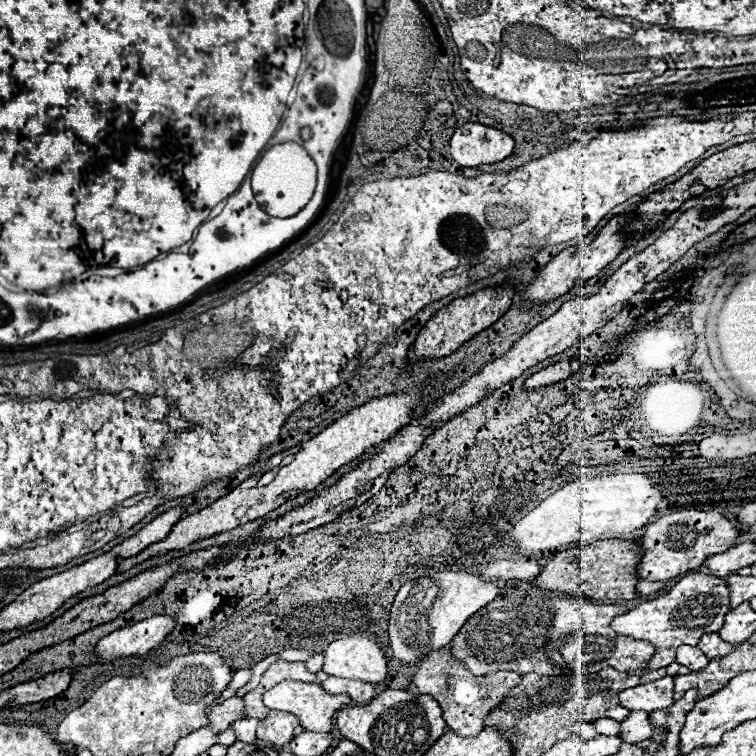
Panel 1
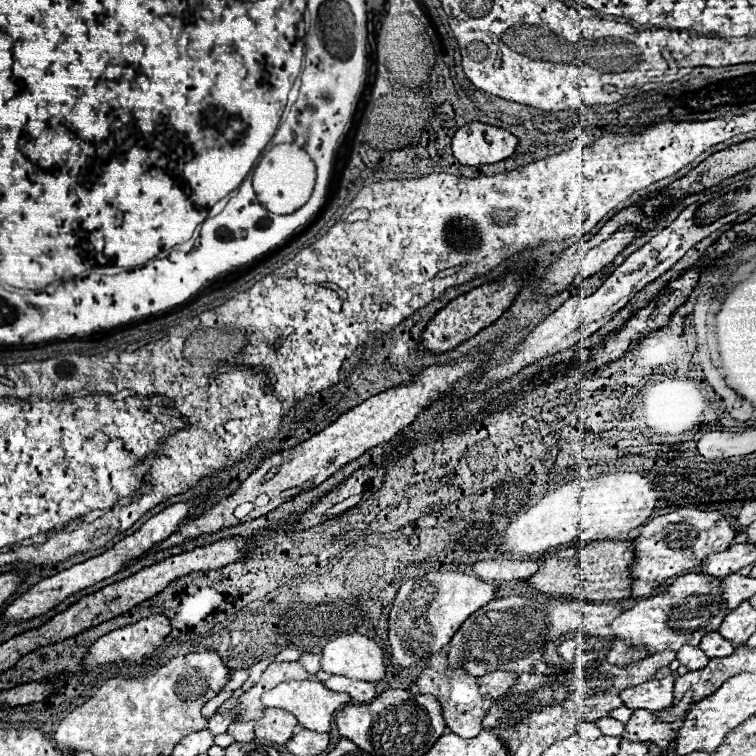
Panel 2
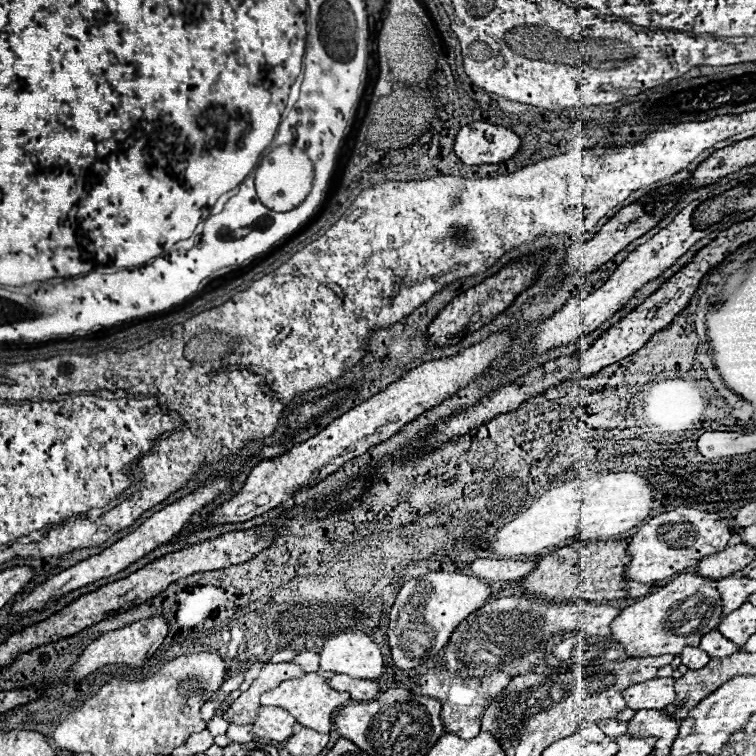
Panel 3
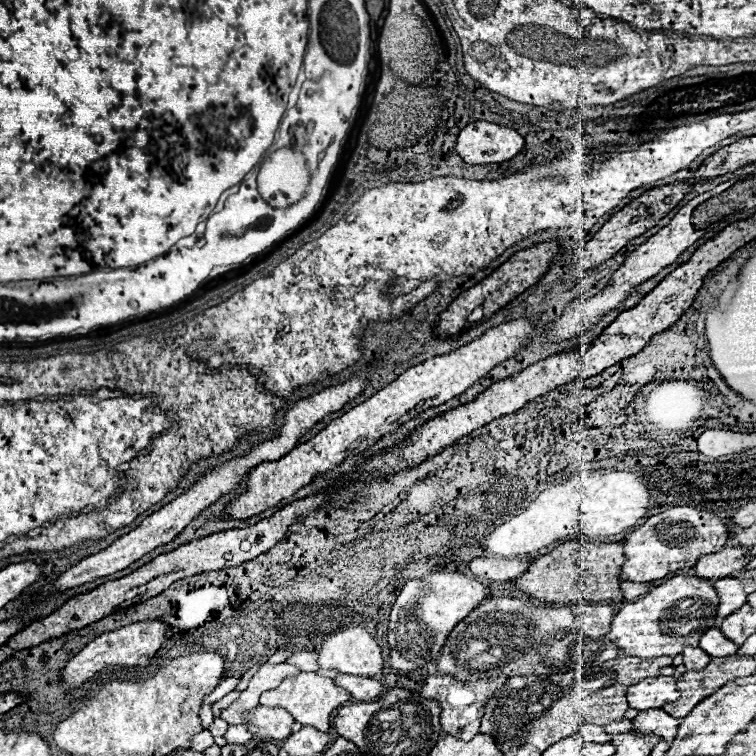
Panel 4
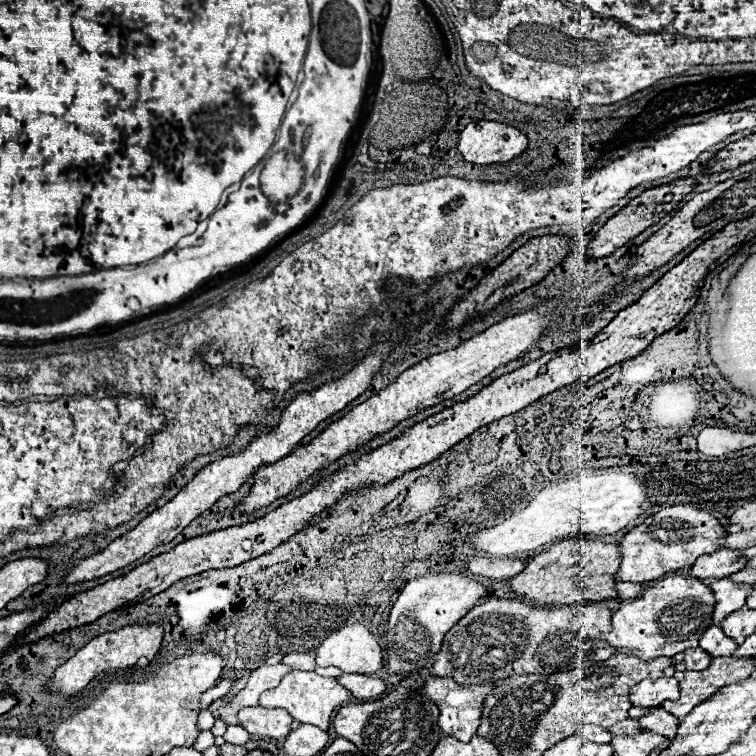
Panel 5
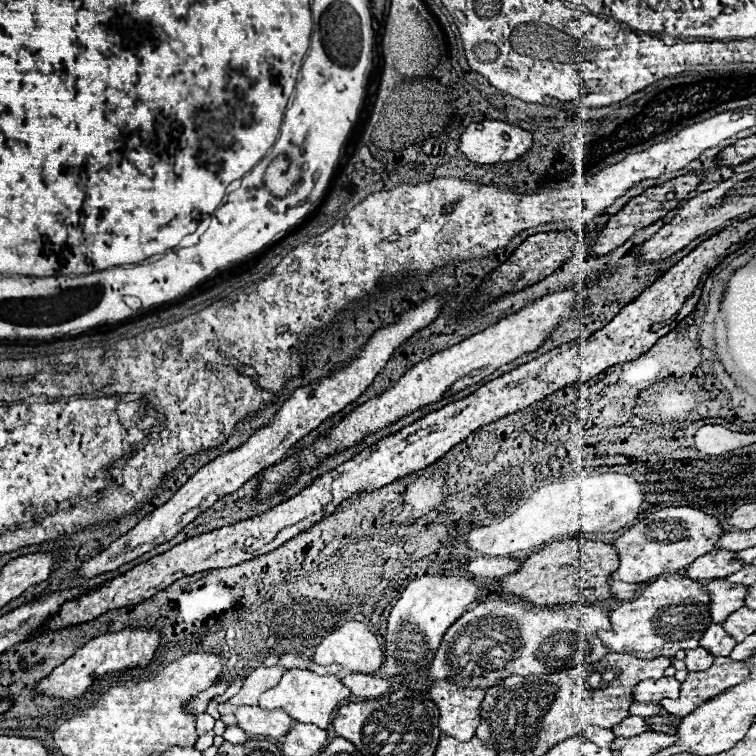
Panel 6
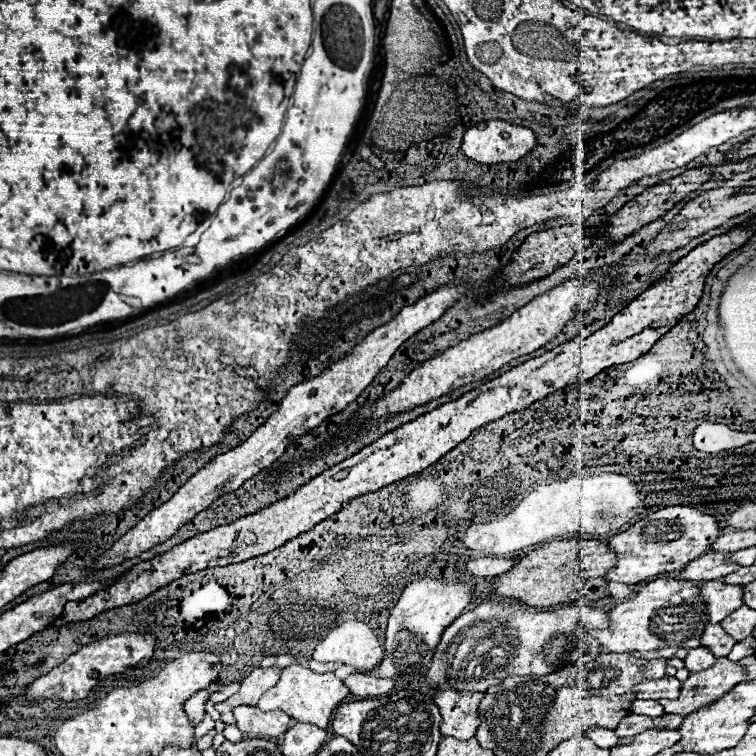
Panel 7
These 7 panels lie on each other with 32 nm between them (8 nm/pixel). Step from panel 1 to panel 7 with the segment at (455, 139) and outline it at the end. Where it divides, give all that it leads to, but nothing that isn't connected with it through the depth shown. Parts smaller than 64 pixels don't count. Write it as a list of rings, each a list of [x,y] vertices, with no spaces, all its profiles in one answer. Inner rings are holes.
[[[488,120],[470,126],[464,134],[462,150],[468,158],[482,164],[516,162],[530,154],[536,146],[536,136],[530,128],[504,120]]]

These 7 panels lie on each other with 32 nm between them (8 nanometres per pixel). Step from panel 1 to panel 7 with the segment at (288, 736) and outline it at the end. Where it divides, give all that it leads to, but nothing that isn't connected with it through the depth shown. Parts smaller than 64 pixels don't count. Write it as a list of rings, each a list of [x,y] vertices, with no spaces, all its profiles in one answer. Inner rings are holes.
[[[236,706],[234,716],[236,726],[250,736],[280,738],[292,726],[292,718],[282,710],[262,712],[256,706]]]

